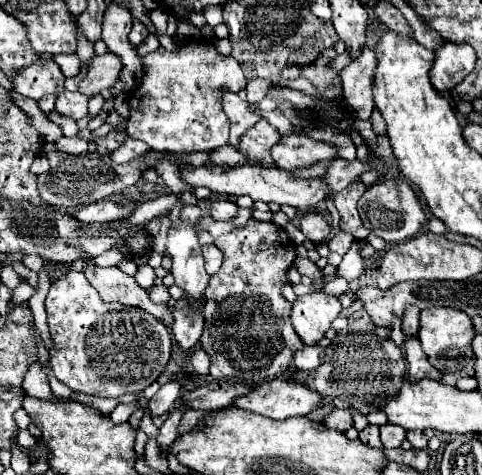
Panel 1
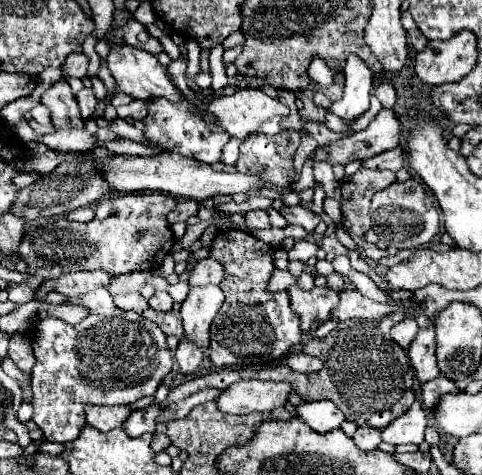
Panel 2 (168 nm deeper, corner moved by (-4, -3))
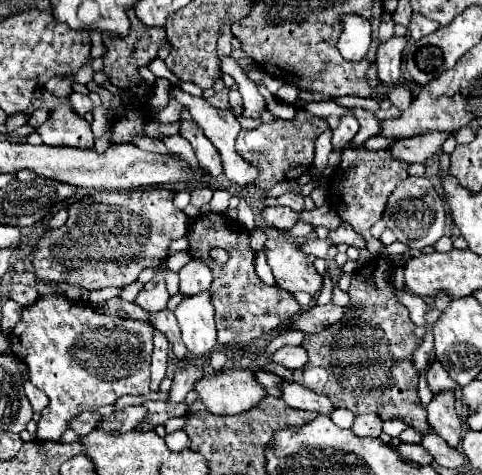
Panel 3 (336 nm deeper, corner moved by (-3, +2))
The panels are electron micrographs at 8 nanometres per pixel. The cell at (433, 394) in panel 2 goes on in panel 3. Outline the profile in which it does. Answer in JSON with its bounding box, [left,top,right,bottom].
[427,392,463,448]

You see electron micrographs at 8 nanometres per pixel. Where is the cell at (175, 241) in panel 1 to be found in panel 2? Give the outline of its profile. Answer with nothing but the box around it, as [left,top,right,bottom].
[180,285,224,349]

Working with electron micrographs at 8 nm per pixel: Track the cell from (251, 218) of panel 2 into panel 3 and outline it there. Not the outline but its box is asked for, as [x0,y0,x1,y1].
[263,206,301,230]

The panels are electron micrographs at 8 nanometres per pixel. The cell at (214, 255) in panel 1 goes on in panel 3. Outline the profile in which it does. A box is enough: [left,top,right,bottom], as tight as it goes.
[179,260,211,298]

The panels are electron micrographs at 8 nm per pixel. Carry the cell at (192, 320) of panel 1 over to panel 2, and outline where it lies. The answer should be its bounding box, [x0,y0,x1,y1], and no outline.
[174,335,204,375]

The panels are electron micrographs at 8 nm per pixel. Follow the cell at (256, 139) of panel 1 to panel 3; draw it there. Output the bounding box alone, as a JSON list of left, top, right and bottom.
[237,110,329,190]

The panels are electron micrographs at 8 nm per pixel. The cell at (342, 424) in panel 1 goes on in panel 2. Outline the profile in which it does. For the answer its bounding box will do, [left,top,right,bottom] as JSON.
[298,401,346,433]

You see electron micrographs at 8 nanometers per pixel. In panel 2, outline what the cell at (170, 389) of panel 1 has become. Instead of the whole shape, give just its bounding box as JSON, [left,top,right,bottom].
[124,405,162,437]

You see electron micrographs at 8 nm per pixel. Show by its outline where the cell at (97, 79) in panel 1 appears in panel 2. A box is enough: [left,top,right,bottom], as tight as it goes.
[76,87,98,119]

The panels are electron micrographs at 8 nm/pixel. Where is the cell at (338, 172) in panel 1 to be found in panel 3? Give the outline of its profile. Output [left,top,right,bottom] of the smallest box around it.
[391,132,449,164]

